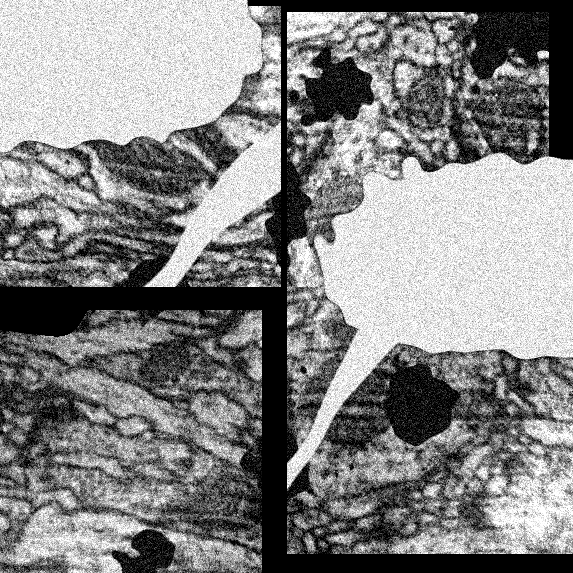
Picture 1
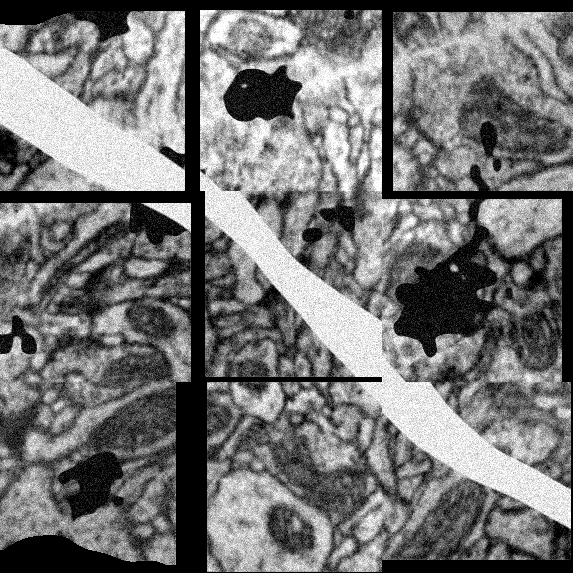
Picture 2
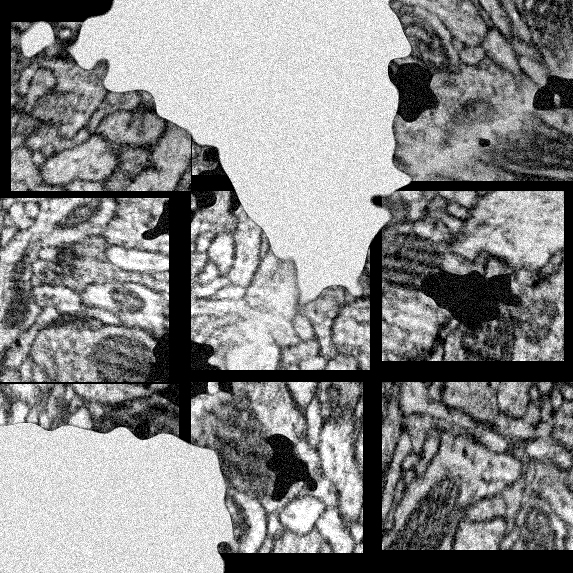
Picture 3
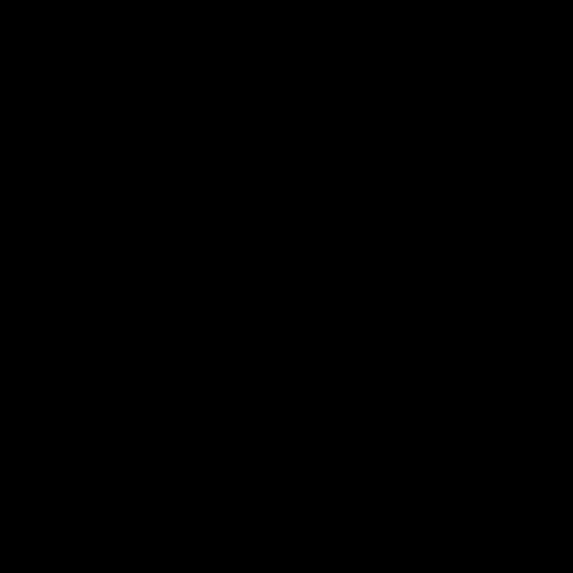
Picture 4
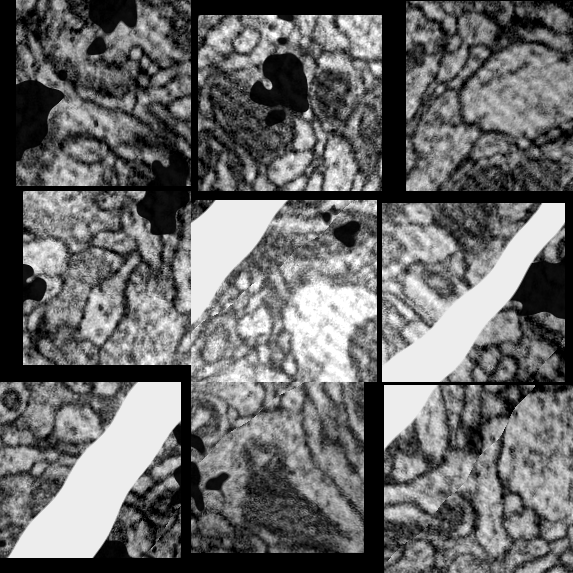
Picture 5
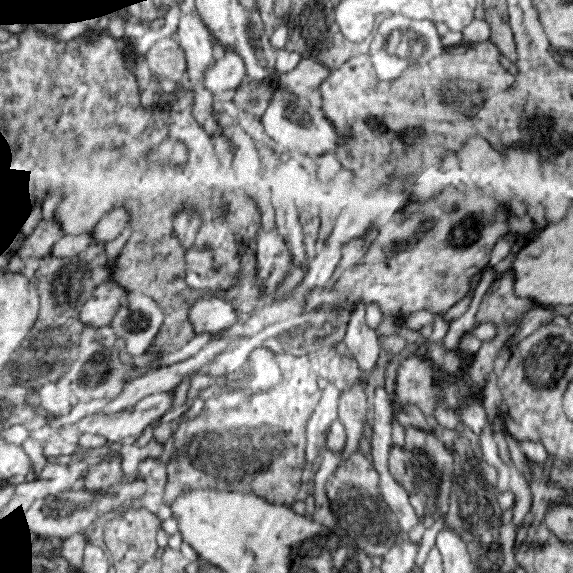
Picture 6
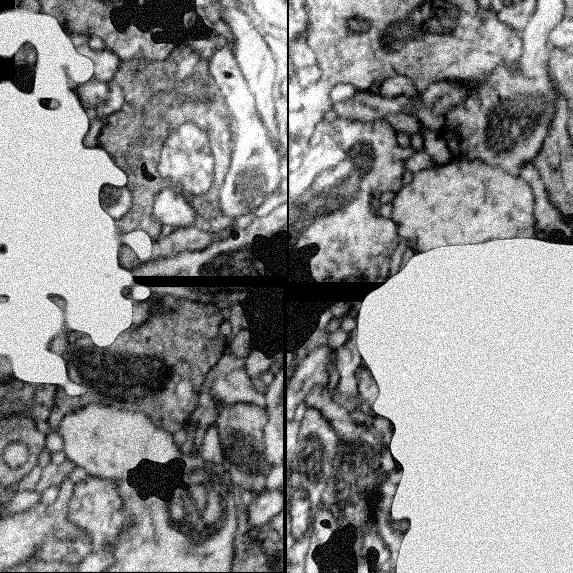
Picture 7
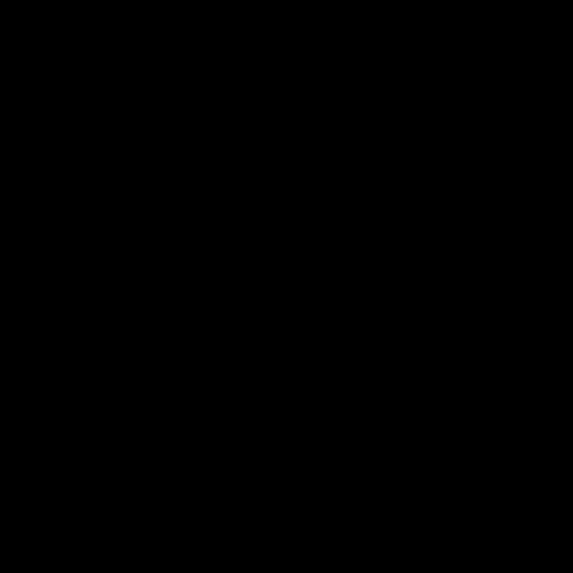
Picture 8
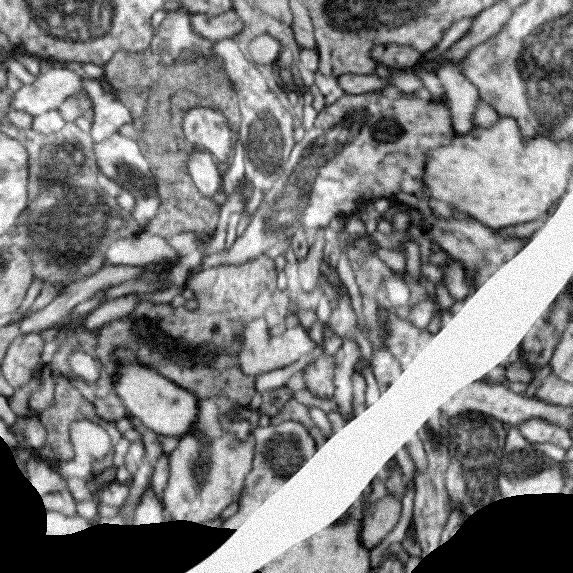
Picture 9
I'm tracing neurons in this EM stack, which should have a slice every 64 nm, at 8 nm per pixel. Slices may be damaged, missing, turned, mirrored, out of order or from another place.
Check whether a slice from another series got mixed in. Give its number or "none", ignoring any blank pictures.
1

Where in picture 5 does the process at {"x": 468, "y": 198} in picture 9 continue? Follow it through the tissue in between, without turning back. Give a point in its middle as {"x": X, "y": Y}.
{"x": 525, "y": 91}

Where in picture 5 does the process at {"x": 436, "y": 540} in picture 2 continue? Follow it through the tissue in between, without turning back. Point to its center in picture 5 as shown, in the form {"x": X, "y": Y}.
{"x": 64, "y": 113}

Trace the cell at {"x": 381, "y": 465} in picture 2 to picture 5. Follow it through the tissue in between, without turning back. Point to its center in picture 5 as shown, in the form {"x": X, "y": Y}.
{"x": 341, "y": 169}

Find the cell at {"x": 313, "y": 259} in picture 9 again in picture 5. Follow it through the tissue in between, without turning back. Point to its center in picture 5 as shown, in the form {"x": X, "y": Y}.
{"x": 219, "y": 44}

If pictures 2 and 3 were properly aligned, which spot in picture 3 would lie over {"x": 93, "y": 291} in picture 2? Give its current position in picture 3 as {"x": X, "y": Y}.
{"x": 68, "y": 266}

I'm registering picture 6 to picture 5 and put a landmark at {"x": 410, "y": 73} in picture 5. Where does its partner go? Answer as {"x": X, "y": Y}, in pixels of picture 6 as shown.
{"x": 460, "y": 252}

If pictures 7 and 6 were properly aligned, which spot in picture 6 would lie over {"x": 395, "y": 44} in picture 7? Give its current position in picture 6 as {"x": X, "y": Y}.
{"x": 418, "y": 136}

